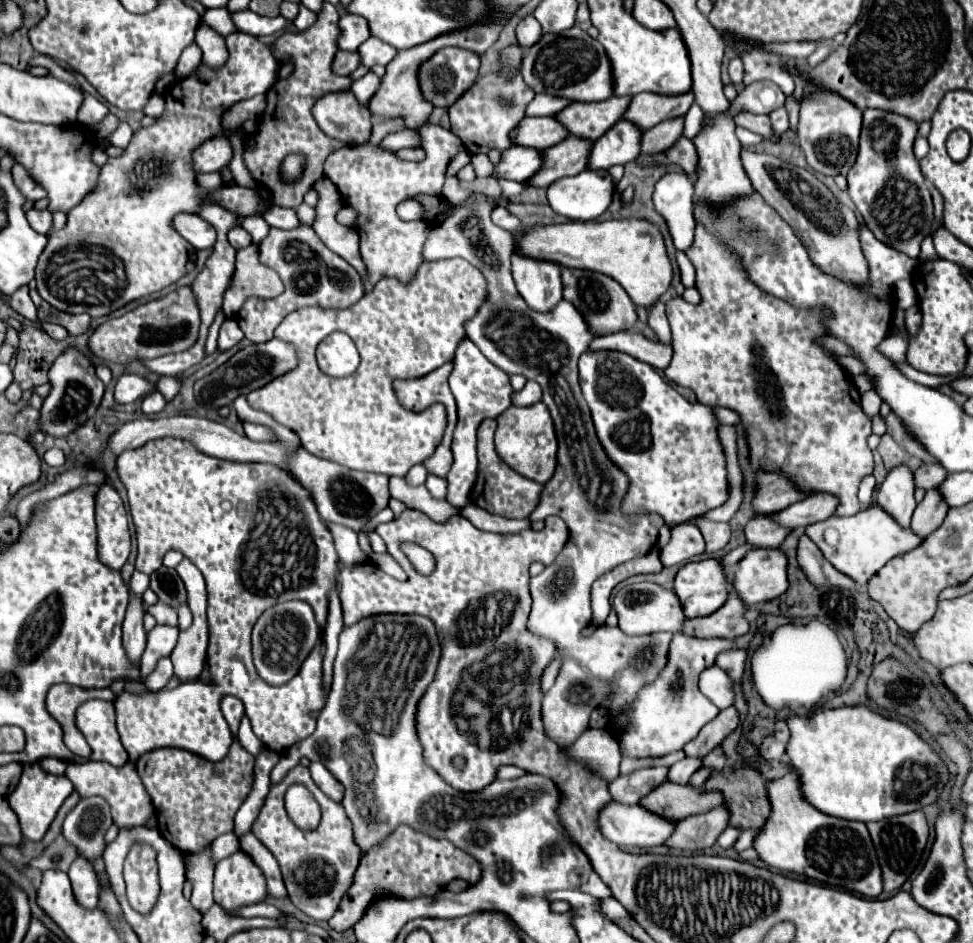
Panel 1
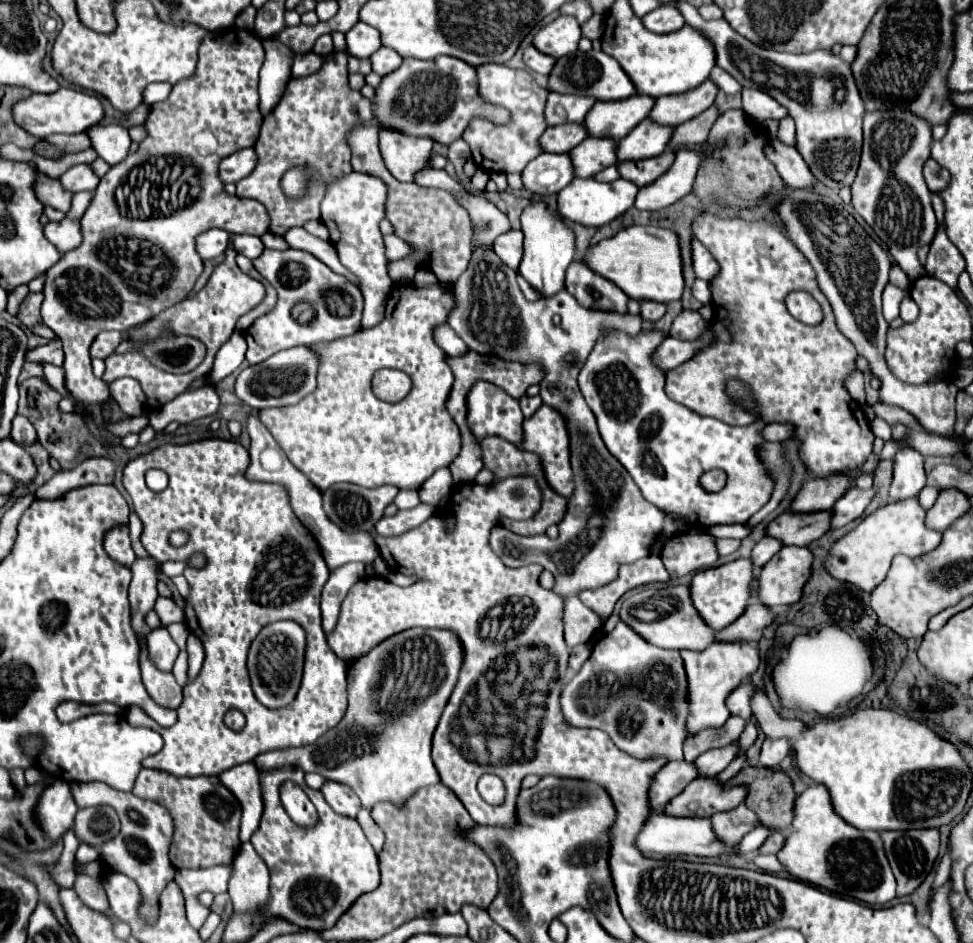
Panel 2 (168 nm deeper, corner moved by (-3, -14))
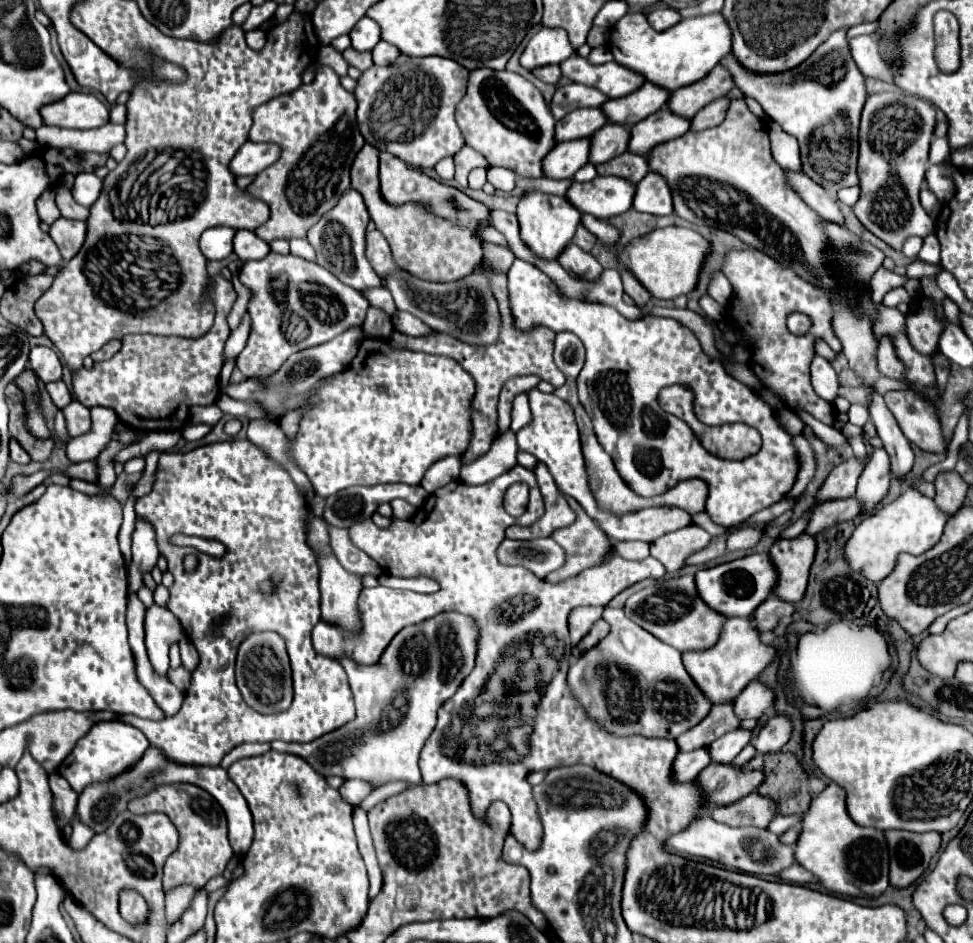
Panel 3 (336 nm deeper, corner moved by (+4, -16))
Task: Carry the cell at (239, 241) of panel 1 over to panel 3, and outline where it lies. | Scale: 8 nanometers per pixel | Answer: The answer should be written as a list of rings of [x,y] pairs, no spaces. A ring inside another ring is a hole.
[[[237,230],[233,238],[233,252],[243,260],[261,260],[265,254],[269,254],[269,244],[265,244],[261,238],[257,238],[251,230]]]

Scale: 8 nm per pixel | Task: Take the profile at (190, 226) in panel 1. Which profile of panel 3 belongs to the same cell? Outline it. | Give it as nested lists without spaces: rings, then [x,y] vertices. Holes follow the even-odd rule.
[[[209,228],[201,234],[199,240],[199,248],[201,254],[207,256],[207,260],[223,260],[233,252],[233,236],[235,230],[233,228]]]

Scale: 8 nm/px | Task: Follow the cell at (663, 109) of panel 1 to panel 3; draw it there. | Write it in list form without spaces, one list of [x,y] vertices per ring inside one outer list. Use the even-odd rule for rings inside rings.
[[[717,66],[713,68],[713,72],[709,72],[709,76],[705,76],[705,80],[689,84],[689,88],[671,92],[667,108],[681,118],[693,118],[703,106],[725,96],[733,86],[735,84],[731,74],[723,66]]]

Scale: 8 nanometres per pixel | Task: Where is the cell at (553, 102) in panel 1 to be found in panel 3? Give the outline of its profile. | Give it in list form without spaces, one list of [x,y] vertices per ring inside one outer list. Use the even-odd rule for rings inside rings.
[[[567,84],[567,86],[557,88],[549,108],[553,112],[553,118],[561,120],[577,108],[597,108],[605,100],[607,100],[607,96],[595,88],[589,88],[583,84]]]

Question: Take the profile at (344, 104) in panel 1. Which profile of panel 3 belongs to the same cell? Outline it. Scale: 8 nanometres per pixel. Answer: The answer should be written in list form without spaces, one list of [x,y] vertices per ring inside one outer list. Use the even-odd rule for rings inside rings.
[[[365,144],[361,148],[351,168],[351,186],[357,188],[357,192],[361,192],[371,220],[375,222],[377,230],[387,238],[393,252],[393,262],[401,270],[433,282],[451,282],[471,274],[483,256],[481,242],[477,240],[477,236],[453,220],[435,216],[425,204],[403,204],[403,206],[389,204],[379,190],[377,154],[379,154],[377,148],[373,148],[371,144]]]

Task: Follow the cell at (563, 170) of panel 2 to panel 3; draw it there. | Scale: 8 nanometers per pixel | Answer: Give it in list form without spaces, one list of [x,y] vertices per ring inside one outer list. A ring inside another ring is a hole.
[[[589,138],[571,140],[557,144],[549,156],[545,156],[543,172],[551,180],[571,180],[575,172],[587,164],[589,156]]]

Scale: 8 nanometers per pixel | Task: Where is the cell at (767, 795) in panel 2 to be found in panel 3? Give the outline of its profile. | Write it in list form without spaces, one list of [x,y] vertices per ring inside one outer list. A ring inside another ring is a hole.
[[[757,754],[745,770],[765,772],[763,784],[757,788],[761,796],[769,796],[781,814],[803,816],[809,808],[811,794],[807,790],[807,774],[793,754]]]

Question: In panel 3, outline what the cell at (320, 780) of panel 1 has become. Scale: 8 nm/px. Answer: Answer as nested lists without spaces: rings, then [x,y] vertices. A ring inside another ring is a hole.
[[[347,780],[345,784],[339,786],[339,792],[341,792],[341,798],[347,804],[355,806],[355,804],[359,804],[371,792],[371,788],[365,782],[359,782],[359,780]]]

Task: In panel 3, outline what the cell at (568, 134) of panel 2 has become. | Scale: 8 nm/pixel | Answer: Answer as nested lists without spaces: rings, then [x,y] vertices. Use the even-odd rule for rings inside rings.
[[[579,108],[567,114],[555,126],[555,142],[569,142],[589,138],[597,128],[607,124],[601,108]]]

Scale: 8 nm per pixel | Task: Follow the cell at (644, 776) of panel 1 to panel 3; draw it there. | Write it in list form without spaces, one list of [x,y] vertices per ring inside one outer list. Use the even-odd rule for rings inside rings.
[[[699,748],[699,750],[693,750],[693,752],[687,752],[687,754],[679,754],[675,760],[673,760],[673,780],[677,780],[677,784],[685,784],[685,780],[693,780],[697,778],[697,774],[709,766],[711,758],[709,758],[709,752],[707,748]]]

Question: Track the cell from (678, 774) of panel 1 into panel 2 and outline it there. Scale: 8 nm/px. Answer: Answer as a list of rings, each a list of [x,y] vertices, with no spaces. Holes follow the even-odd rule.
[[[730,742],[722,748],[706,750],[702,756],[698,756],[696,766],[700,766],[700,774],[712,774],[718,776],[740,752],[740,742]]]

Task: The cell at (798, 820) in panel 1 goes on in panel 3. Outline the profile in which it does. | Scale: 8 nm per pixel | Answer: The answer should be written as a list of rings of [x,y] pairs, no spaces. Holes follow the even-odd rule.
[[[827,784],[801,818],[801,832],[795,844],[795,862],[801,864],[815,880],[833,894],[841,896],[881,896],[889,886],[889,854],[883,832],[877,828],[857,826],[845,810],[845,792],[837,784]]]

